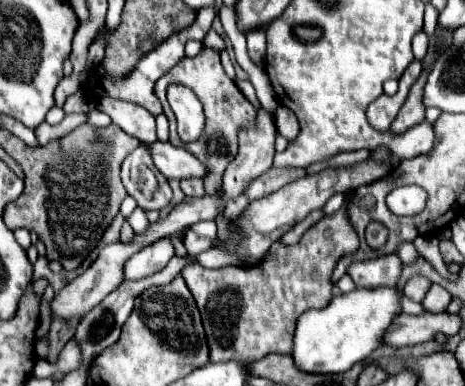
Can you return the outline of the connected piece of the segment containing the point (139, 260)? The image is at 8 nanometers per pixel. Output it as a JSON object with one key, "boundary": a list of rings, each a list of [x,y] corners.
{"boundary":[[[163,238],[161,242],[155,242],[153,246],[147,246],[145,250],[133,254],[129,262],[125,264],[125,278],[127,280],[139,280],[145,276],[151,276],[167,266],[167,262],[175,256],[175,246],[171,238]]]}

